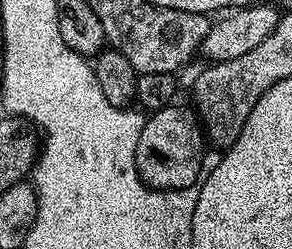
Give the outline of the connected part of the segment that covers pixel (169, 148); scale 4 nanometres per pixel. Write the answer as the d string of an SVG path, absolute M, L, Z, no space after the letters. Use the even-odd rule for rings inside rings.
M180 104L156 110L143 123L138 144L139 172L148 186L157 190L185 190L198 187L204 177L203 157L207 154L208 139L205 127L194 109L186 110Z

